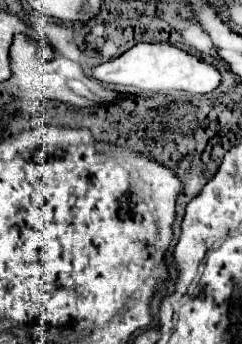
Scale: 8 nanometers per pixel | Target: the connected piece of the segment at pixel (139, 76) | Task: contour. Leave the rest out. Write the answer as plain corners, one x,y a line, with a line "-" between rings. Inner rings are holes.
137,44
131,50
127,50
123,56
95,66
93,76
99,82
135,86
139,90
149,90
149,92
183,90
183,92
191,92
191,94
213,92
223,80
223,76
219,74
219,70
213,64
201,62
199,58
195,58
171,44

